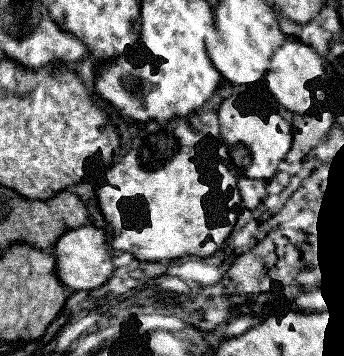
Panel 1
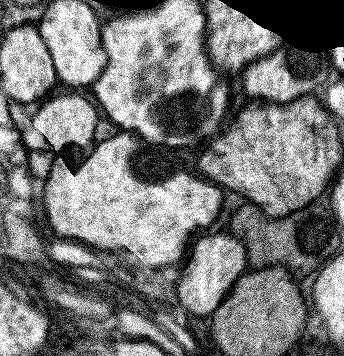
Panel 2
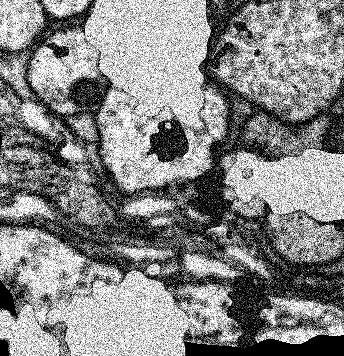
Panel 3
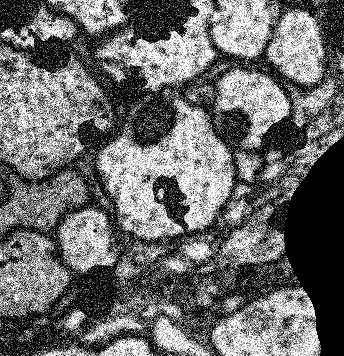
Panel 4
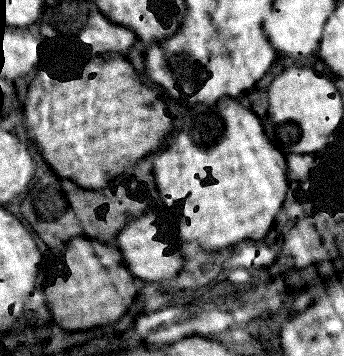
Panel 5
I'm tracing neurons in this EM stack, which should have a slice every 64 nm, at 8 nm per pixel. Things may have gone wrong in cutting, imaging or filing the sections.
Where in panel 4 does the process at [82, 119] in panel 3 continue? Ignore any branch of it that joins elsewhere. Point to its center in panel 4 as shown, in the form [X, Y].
[248, 163]

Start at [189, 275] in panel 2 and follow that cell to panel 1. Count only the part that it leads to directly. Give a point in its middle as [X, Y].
[82, 262]

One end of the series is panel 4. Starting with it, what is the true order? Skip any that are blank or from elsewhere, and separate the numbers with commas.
4, 1, 5, 2, 3

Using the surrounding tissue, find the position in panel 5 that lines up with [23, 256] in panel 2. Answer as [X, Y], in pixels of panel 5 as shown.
[296, 260]

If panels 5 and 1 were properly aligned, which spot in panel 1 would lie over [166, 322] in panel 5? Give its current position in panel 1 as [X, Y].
[88, 327]

